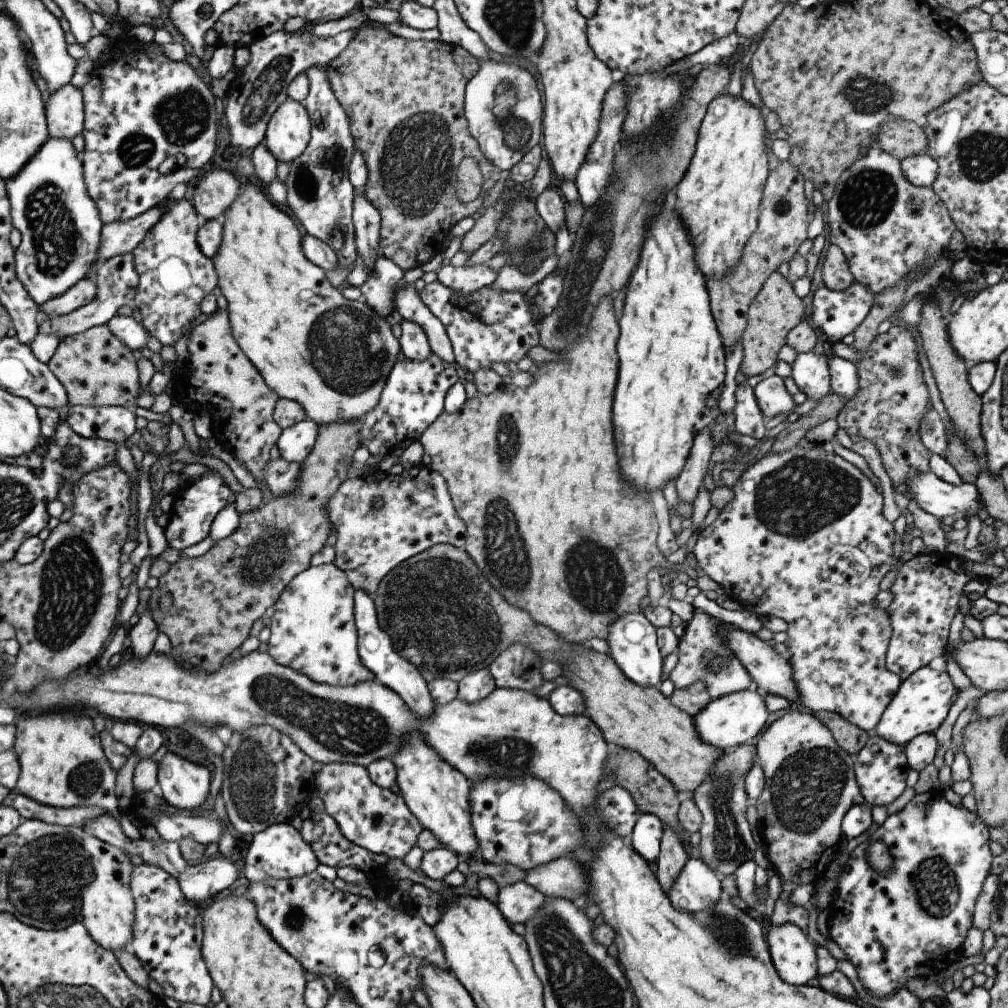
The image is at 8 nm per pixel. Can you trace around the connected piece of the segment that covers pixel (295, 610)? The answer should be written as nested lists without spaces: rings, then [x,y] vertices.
[[[333,563],[309,567],[292,578],[273,605],[275,613],[269,627],[272,635],[268,654],[281,666],[291,667],[319,684],[350,686],[373,680],[372,672],[361,664],[358,654],[354,592],[344,570]]]

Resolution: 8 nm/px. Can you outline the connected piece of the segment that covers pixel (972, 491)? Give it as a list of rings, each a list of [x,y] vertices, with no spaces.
[[[929,471],[908,474],[904,484],[908,486],[907,494],[918,502],[918,506],[938,520],[958,514],[965,514],[965,518],[974,520],[974,515],[982,506],[981,495],[974,483],[954,486]]]

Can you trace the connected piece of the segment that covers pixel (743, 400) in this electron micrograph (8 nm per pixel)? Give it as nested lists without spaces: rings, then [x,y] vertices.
[[[746,383],[736,388],[736,408],[733,416],[736,433],[762,442],[766,434],[763,413],[758,407],[753,389]]]

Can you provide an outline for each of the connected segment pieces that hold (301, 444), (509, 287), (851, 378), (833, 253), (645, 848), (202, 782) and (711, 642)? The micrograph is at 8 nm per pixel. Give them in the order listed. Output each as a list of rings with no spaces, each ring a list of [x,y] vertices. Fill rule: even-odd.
[[[310,419],[284,428],[276,440],[281,458],[288,462],[303,462],[318,440],[319,426]]]
[[[556,253],[552,254],[551,257],[548,257],[544,261],[541,268],[537,269],[532,274],[524,274],[513,265],[507,263],[497,273],[498,276],[495,282],[491,286],[487,286],[507,292],[519,291],[527,293],[534,284],[542,282],[546,276],[556,270],[559,262],[558,257],[556,256]]]
[[[829,354],[828,368],[831,391],[838,396],[844,396],[846,400],[853,398],[860,386],[857,364]]]
[[[832,244],[826,250],[826,261],[822,266],[822,282],[830,291],[848,290],[855,282],[844,254]]]
[[[642,813],[636,820],[632,835],[628,838],[631,848],[651,865],[654,865],[660,855],[664,828],[662,820],[656,814]]]
[[[168,752],[157,764],[159,795],[168,805],[182,812],[193,812],[207,800],[213,774]]]
[[[694,611],[692,620],[685,626],[684,635],[678,640],[678,661],[668,674],[668,679],[678,690],[687,689],[694,682],[704,682],[711,699],[753,687],[749,672],[744,669],[732,648],[726,646],[717,619],[703,611]]]

